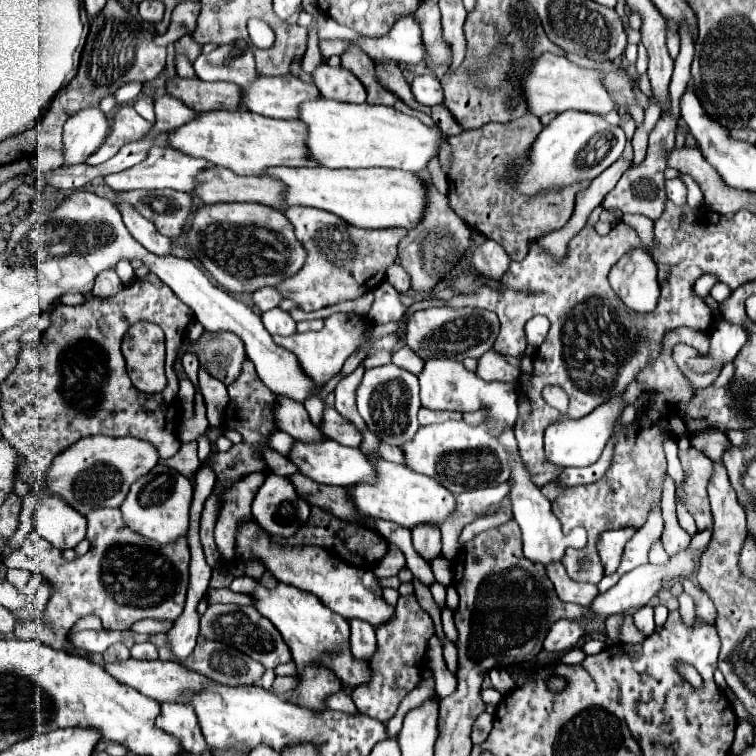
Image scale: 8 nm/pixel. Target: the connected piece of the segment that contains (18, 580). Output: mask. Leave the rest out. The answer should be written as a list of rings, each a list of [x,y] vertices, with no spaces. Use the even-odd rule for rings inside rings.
[[[8,570],[8,574],[6,574],[6,580],[12,586],[16,586],[18,590],[24,590],[26,588],[28,578],[30,578],[30,572],[26,572],[26,570]]]

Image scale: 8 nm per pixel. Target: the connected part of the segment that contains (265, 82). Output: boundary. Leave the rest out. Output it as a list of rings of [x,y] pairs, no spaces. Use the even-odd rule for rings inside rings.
[[[292,74],[278,78],[260,76],[246,90],[242,90],[242,108],[270,118],[296,120],[300,104],[316,98],[322,98],[318,88]]]

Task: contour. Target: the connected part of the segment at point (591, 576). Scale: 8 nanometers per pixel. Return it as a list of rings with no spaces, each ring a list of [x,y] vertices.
[[[676,328],[664,334],[662,338],[662,350],[660,356],[650,362],[648,368],[642,368],[638,372],[638,380],[646,382],[650,388],[646,390],[650,394],[650,404],[644,414],[640,414],[632,424],[622,426],[620,420],[616,422],[616,430],[620,432],[614,446],[614,458],[612,466],[606,472],[606,476],[594,484],[588,486],[576,486],[570,488],[566,494],[562,494],[554,504],[552,512],[562,524],[562,532],[570,532],[576,526],[586,528],[588,532],[588,544],[582,550],[568,548],[562,556],[562,564],[570,578],[580,582],[592,582],[598,584],[604,576],[604,570],[600,566],[600,558],[596,552],[596,540],[598,534],[606,530],[618,530],[618,528],[642,528],[646,522],[646,516],[650,512],[652,500],[660,500],[662,496],[662,480],[666,474],[666,456],[662,450],[662,438],[666,434],[670,436],[690,436],[692,432],[704,430],[704,428],[734,428],[740,430],[742,422],[732,412],[732,396],[728,392],[728,386],[722,388],[692,388],[692,384],[684,378],[684,374],[676,368],[676,364],[670,358],[672,346],[678,342],[684,342],[692,346],[698,352],[708,350],[710,334],[694,328]]]

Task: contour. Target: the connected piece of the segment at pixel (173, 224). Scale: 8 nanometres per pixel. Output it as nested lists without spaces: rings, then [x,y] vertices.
[[[130,190],[120,192],[118,200],[130,202],[168,238],[176,238],[184,232],[192,212],[192,196],[178,190]]]

